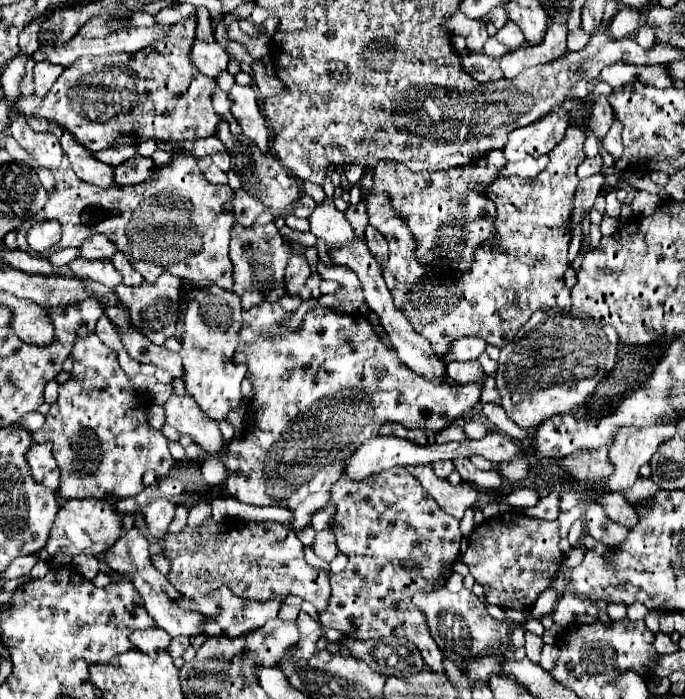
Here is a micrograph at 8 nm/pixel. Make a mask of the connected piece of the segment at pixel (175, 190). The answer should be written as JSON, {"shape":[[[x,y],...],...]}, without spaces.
{"shape":[[[174,156],[174,164],[162,166],[162,178],[142,186],[102,190],[78,179],[69,166],[63,165],[54,176],[56,188],[48,194],[44,212],[46,218],[58,218],[64,228],[58,248],[78,248],[88,236],[100,232],[126,254],[146,282],[156,282],[162,272],[178,272],[182,280],[194,282],[200,290],[212,286],[232,290],[234,270],[228,258],[228,244],[230,226],[236,218],[228,202],[234,192],[228,184],[214,186],[206,182],[196,158]]]}

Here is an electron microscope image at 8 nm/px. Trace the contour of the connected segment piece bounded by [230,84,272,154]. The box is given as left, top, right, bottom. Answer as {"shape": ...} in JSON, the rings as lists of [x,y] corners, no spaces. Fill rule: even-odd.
{"shape":[[[234,84],[234,88],[230,90],[230,96],[234,100],[234,104],[230,108],[232,116],[242,126],[244,136],[248,136],[260,152],[270,154],[270,150],[272,150],[270,132],[268,132],[266,118],[262,116],[260,108],[258,108],[258,98],[256,98],[254,86]]]}

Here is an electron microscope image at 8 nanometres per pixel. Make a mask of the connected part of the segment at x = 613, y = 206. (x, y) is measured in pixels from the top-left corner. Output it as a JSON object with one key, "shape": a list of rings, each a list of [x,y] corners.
{"shape":[[[610,190],[608,192],[608,196],[606,196],[606,212],[610,214],[610,216],[618,216],[620,214],[620,208],[622,208],[622,202],[618,200],[618,196],[616,196],[616,190]]]}

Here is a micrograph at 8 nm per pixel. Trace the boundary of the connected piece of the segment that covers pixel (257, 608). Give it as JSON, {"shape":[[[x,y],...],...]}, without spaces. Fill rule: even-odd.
{"shape":[[[222,588],[218,616],[206,622],[206,636],[228,636],[240,638],[258,630],[266,620],[276,618],[282,606],[282,598],[270,598],[266,602],[246,600],[230,590]]]}

